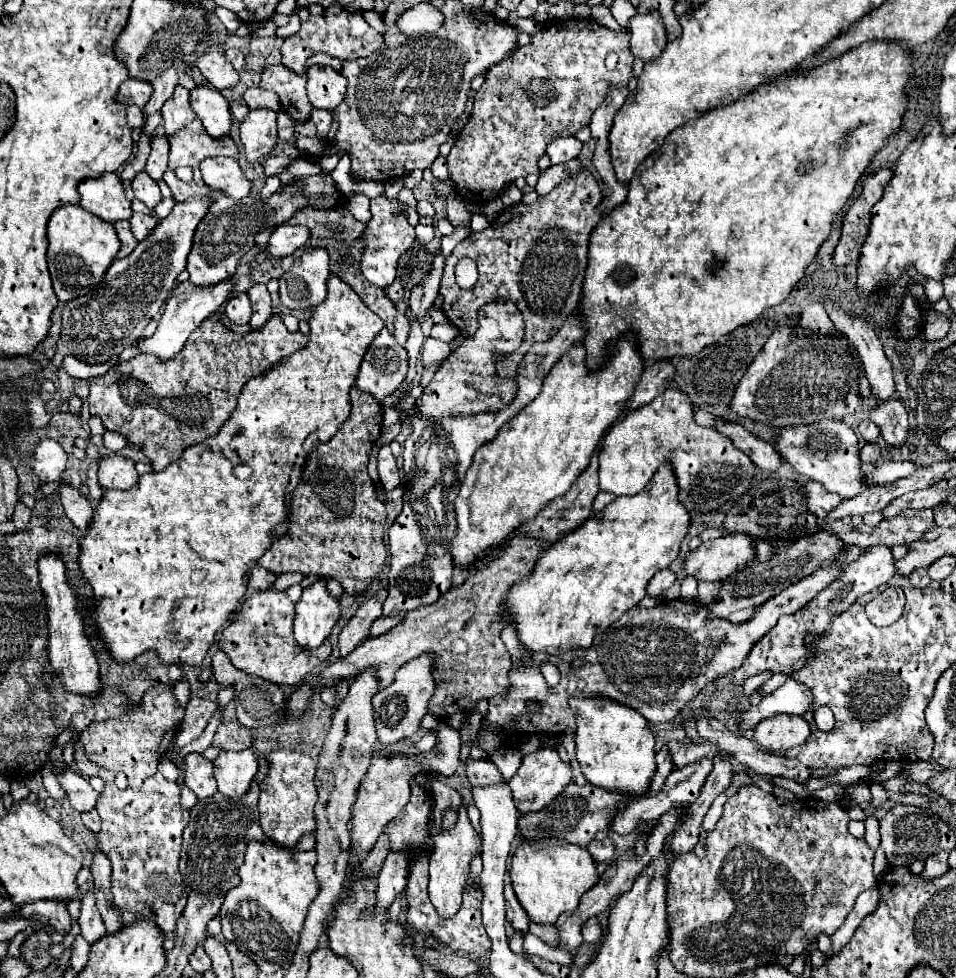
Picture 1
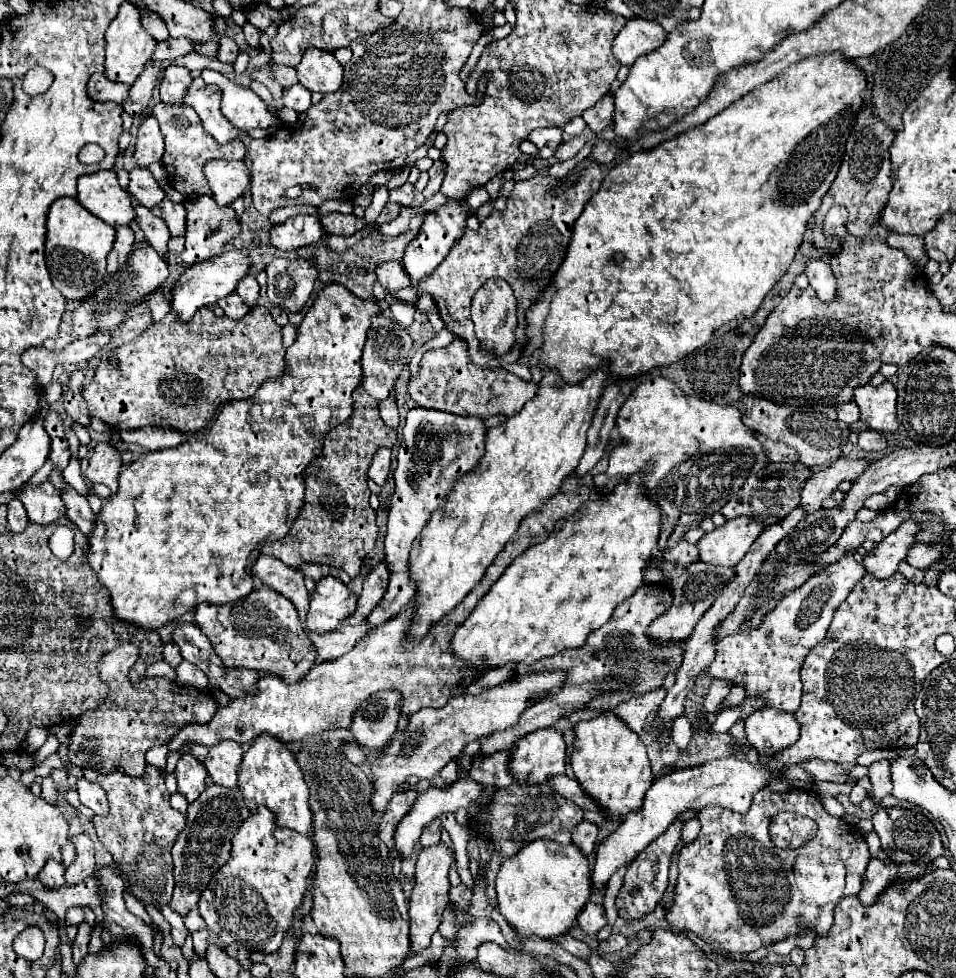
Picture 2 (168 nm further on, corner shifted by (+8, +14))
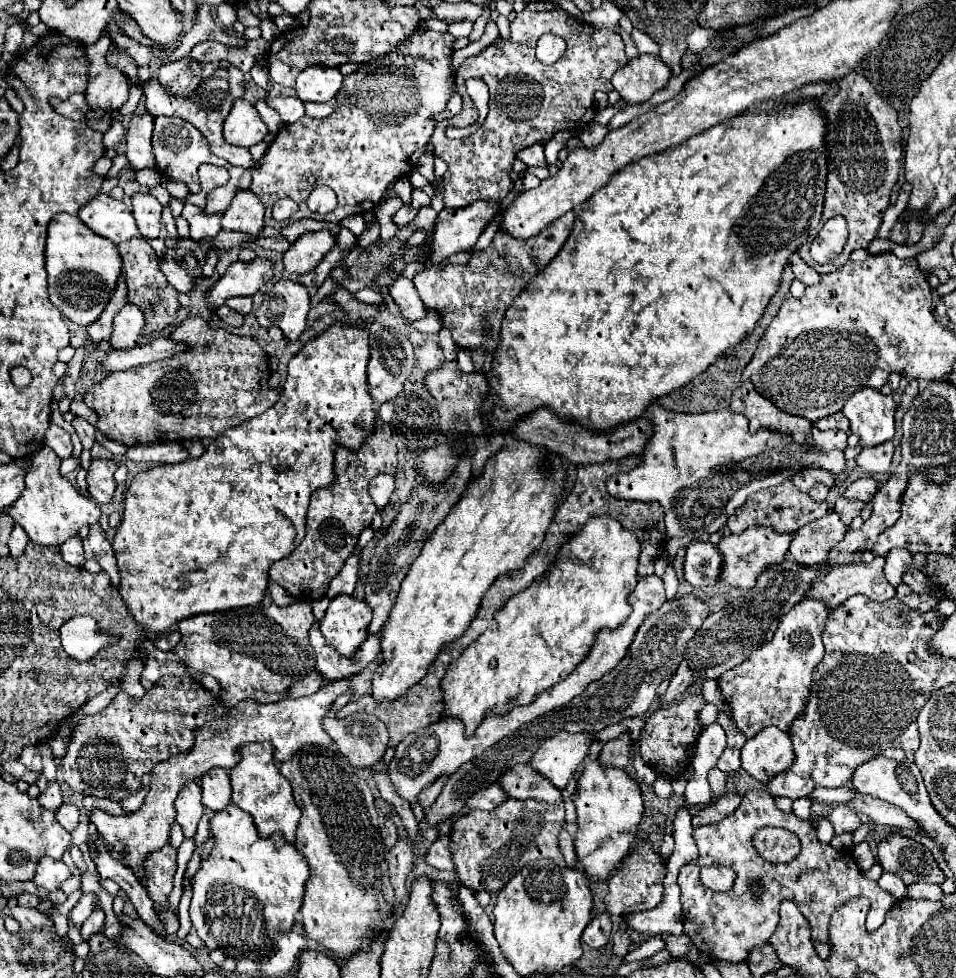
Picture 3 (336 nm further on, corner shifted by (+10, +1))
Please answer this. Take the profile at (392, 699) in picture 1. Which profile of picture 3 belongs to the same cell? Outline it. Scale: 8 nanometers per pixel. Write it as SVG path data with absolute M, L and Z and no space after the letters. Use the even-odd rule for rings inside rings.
M346 691L338 697L332 707L332 713L326 715L324 719L324 729L326 733L334 739L336 747L340 749L342 755L348 757L348 761L354 765L354 767L374 767L376 763L382 761L384 753L386 753L386 747L388 747L388 729L382 721L378 719L372 719L372 715L348 715L344 719L337 717L338 711L346 705L352 698L352 691Z

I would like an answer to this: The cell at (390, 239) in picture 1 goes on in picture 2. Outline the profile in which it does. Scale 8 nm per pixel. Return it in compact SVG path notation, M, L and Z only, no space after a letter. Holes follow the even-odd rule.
M389 261L382 264L376 270L376 276L378 276L380 284L392 294L396 294L402 288L412 288L412 282L410 282L403 264L399 261Z

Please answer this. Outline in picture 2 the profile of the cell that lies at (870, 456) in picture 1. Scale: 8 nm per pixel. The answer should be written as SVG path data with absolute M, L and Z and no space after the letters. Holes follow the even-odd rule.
M862 430L858 434L858 446L866 452L876 452L876 450L884 450L888 444L884 434L878 434L876 430Z

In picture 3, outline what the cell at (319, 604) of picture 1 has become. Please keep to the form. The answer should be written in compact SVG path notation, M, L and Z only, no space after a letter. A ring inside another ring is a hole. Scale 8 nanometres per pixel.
M338 595L330 601L326 615L320 621L320 631L324 639L344 657L352 655L356 647L360 647L368 619L372 615L372 609L350 595Z

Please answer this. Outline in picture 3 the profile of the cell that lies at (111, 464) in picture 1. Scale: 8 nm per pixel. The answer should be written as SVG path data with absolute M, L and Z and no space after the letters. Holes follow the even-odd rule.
M94 459L90 469L88 469L88 493L94 501L98 503L108 503L114 493L114 471L118 469L116 461L104 461L104 459Z

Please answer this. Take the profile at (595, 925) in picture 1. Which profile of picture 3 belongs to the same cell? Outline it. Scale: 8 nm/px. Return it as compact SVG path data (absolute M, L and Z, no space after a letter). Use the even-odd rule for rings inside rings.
M602 913L602 915L596 915L596 917L588 923L588 927L586 927L584 933L582 933L582 941L584 941L590 949L602 949L604 945L608 945L610 935L612 935L610 917L608 917L606 913Z

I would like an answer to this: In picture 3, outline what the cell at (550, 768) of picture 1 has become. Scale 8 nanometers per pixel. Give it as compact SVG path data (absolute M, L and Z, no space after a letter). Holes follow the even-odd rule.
M562 731L560 735L554 735L540 745L540 749L530 759L530 765L546 779L550 779L558 789L564 789L586 757L590 741L592 735L588 733L572 735Z

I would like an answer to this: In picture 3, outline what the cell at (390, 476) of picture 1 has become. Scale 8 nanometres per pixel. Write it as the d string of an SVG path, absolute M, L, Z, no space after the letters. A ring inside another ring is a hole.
M380 473L380 475L376 475L376 477L368 483L368 493L370 493L370 497L374 499L374 503L376 503L378 509L382 509L382 507L388 503L392 491L394 491L394 477L392 477L392 475Z

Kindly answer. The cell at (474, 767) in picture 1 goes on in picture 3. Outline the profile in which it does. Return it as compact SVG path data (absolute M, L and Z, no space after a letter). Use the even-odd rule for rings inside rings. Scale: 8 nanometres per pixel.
M528 763L510 767L508 771L502 773L498 783L510 799L540 799L546 803L564 801L562 791L552 783L548 783L544 775L540 775L538 771L532 771Z

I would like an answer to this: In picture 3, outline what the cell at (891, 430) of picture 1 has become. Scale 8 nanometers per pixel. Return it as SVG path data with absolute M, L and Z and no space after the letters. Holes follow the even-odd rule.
M864 389L848 399L842 413L850 419L850 431L860 437L860 447L874 447L894 439L894 411L892 395Z

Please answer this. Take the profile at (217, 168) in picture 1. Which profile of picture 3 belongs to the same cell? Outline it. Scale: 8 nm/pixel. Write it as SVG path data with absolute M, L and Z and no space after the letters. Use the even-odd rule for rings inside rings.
M238 189L222 215L224 231L258 233L264 227L264 203L250 189Z

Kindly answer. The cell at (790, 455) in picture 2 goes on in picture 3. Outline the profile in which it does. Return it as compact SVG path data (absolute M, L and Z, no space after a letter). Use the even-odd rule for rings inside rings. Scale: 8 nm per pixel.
M806 467L804 471L798 471L796 475L792 475L792 477L790 477L790 481L792 481L792 483L796 483L796 485L798 485L798 489L802 489L802 491L810 491L810 487L812 487L812 485L816 485L816 483L820 483L820 481L822 481L822 483L826 483L828 487L832 487L834 477L832 477L832 473L828 473L828 471Z

